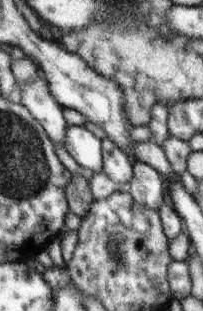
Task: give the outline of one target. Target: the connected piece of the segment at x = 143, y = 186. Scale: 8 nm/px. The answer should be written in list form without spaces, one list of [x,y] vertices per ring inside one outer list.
[[[135,161],[132,166],[133,179],[127,185],[126,190],[133,196],[133,199],[141,205],[151,209],[159,209],[164,203],[166,193],[166,180],[151,165]]]

